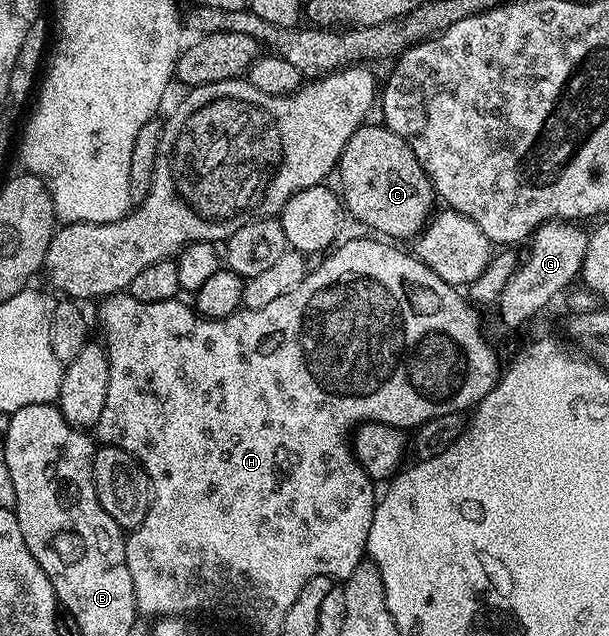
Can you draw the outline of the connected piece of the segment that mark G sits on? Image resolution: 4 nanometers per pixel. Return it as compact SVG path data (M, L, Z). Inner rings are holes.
M551 219L542 223L525 244L526 255L521 256L516 273L508 277L504 293L500 293L496 304L498 323L504 330L522 327L533 315L538 315L573 279L577 280L582 271L584 253L590 240L587 228L574 221Z

